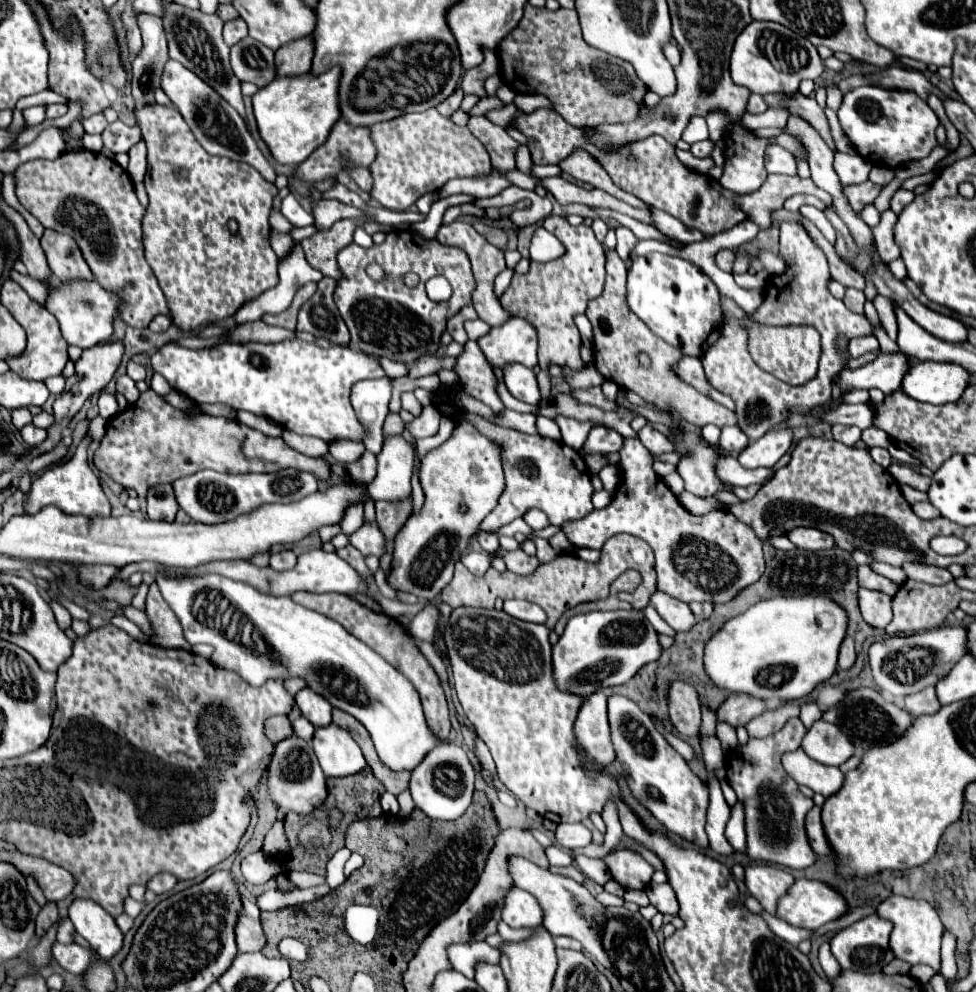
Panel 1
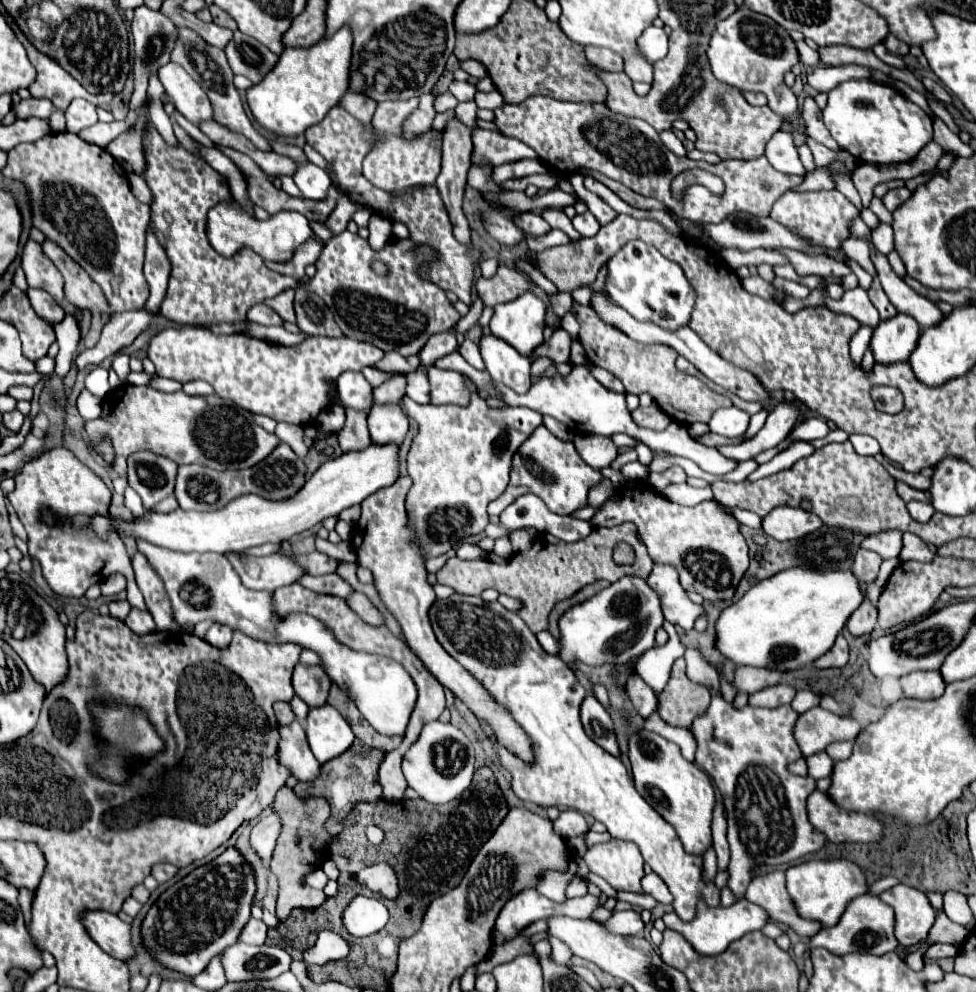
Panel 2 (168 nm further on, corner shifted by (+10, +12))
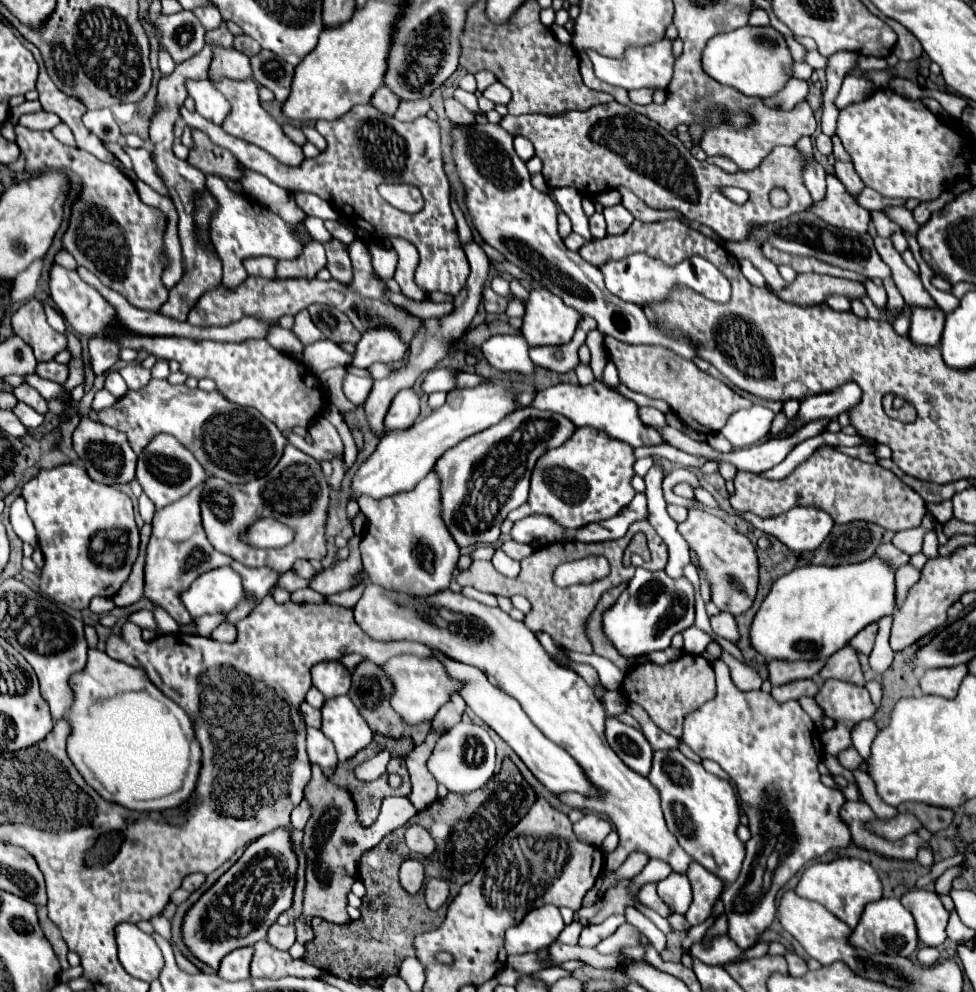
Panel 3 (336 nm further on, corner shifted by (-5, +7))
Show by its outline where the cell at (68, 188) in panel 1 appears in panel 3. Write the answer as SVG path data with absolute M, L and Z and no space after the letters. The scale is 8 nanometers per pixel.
M16 126L16 144L26 154L26 170L62 170L76 172L82 178L82 196L72 206L70 228L62 238L64 248L76 258L78 266L88 268L100 282L120 292L132 306L142 310L160 310L168 300L162 286L160 248L164 246L164 216L158 208L140 202L128 176L110 164L102 164L90 152L60 144L52 132L34 132Z

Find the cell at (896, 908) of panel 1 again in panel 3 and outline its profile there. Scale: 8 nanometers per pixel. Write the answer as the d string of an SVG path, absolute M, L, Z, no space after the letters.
M912 890L900 898L902 906L912 912L918 928L918 938L926 946L940 946L946 940L948 912L936 892Z

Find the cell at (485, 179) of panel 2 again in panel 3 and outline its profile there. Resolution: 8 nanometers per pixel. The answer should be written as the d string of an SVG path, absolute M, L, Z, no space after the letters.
M476 122L470 126L452 126L450 136L452 158L466 192L464 202L474 228L486 244L502 252L508 262L522 268L536 284L560 296L564 304L594 318L602 336L612 336L626 344L658 344L688 360L696 356L696 348L690 340L672 340L662 334L648 322L640 306L624 302L606 290L604 278L596 266L564 246L556 224L558 208L550 194L544 194L530 184L528 168L514 152L514 136L510 132L504 132L500 124Z

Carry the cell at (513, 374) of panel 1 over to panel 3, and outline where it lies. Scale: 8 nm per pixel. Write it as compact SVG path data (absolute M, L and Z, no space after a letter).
M492 336L482 344L486 360L500 372L530 374L534 364L528 356L528 344L522 336Z

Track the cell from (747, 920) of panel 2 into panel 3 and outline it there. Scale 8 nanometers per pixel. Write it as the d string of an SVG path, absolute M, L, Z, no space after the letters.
M724 934L724 936L718 936L712 940L712 946L710 948L702 948L698 942L692 946L690 954L708 964L708 966L724 966L728 962L732 962L734 958L738 958L742 954L742 950Z

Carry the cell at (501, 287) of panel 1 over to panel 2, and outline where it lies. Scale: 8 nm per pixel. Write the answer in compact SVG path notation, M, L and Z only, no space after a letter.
M477 298L473 305L470 307L469 313L460 319L460 321L454 327L454 331L456 333L464 334L467 330L469 330L475 323L478 322L483 308L484 303L480 298Z

